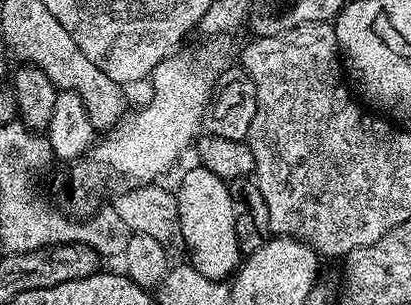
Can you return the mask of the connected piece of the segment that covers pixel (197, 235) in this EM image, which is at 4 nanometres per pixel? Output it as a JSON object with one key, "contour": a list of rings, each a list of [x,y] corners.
{"contour":[[[192,166],[192,170],[184,172],[183,179],[179,182],[179,190],[175,194],[183,246],[191,253],[189,264],[197,268],[201,276],[209,276],[221,282],[230,279],[241,265],[237,228],[233,224],[231,187],[203,166]]]}

